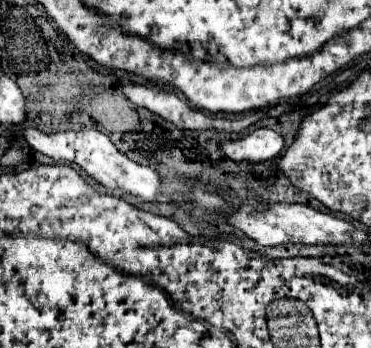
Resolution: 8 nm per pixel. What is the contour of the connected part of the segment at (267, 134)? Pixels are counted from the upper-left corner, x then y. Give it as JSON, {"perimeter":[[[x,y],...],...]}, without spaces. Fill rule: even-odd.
{"perimeter":[[[261,127],[239,141],[223,141],[221,149],[235,163],[267,163],[283,153],[285,141],[277,131]]]}

